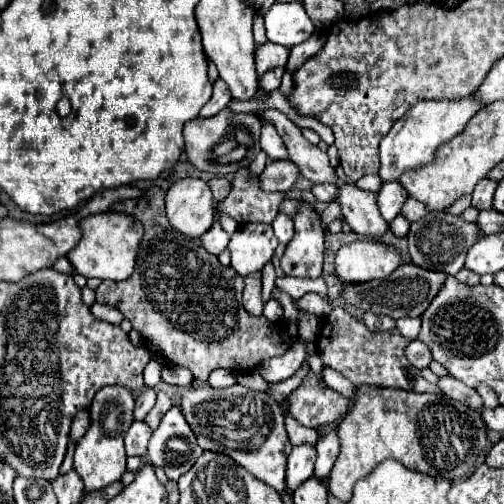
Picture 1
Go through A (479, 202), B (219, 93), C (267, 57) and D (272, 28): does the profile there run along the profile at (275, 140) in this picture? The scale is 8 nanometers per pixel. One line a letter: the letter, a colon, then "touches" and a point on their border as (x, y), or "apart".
A: apart
B: apart
C: apart
D: apart

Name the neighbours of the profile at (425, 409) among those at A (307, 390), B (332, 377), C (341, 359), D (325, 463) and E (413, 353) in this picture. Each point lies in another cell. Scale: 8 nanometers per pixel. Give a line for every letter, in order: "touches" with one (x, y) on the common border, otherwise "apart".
A: touches (345, 413)
B: touches (356, 393)
C: touches (400, 389)
D: touches (337, 455)
E: apart

